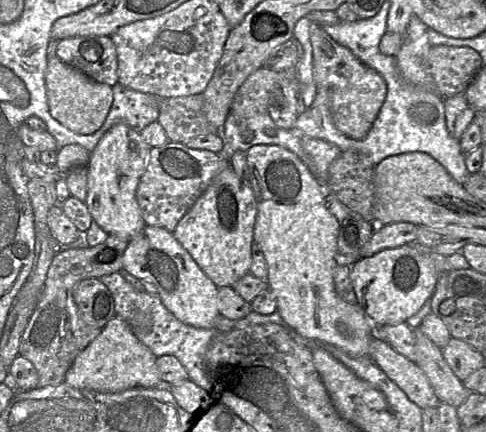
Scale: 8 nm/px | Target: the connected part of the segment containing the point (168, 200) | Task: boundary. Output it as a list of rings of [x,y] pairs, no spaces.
[[[167,143],[151,148],[146,170],[136,191],[136,198],[146,225],[171,233],[183,216],[203,194],[213,178],[230,165],[216,153],[194,150],[181,143]]]

